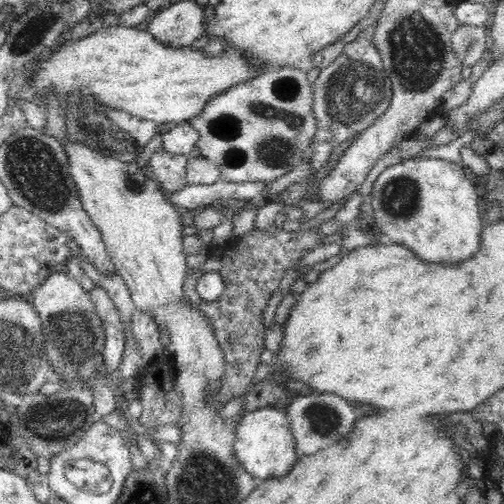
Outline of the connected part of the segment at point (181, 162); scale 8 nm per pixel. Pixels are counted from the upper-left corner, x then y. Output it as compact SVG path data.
M163 148L153 154L150 168L155 181L166 193L182 190L182 187L187 185L188 157L186 155L172 155Z

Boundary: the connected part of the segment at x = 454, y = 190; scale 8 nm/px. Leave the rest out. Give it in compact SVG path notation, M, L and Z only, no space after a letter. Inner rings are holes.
M425 158L425 159L413 159L402 160L398 164L388 166L384 172L380 173L374 183L371 195L372 206L375 216L376 226L381 230L381 234L386 234L392 242L407 246L420 260L427 262L428 264L440 264L440 262L464 262L468 258L472 258L478 250L480 250L480 236L482 236L482 230L485 226L482 216L482 204L480 202L479 191L476 190L475 180L469 175L465 166L457 165L454 162L447 161L445 159Z

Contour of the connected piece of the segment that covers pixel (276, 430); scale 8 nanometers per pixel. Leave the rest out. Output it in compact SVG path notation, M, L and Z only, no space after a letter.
M266 406L266 408L258 408L254 412L242 414L237 419L236 430L235 457L245 471L249 472L259 482L268 480L268 478L282 478L286 472L292 470L292 466L300 458L296 454L296 441L291 434L287 414L275 406Z

